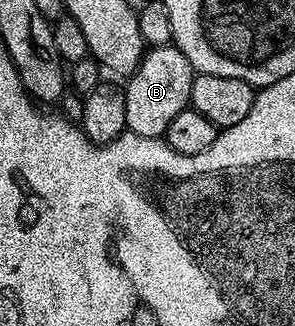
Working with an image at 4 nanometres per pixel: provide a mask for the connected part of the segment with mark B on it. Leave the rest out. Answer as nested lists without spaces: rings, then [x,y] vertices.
[[[150,46],[142,56],[142,63],[129,75],[125,83],[126,91],[126,130],[136,136],[162,138],[168,124],[181,110],[190,106],[190,93],[196,71],[178,47]]]

